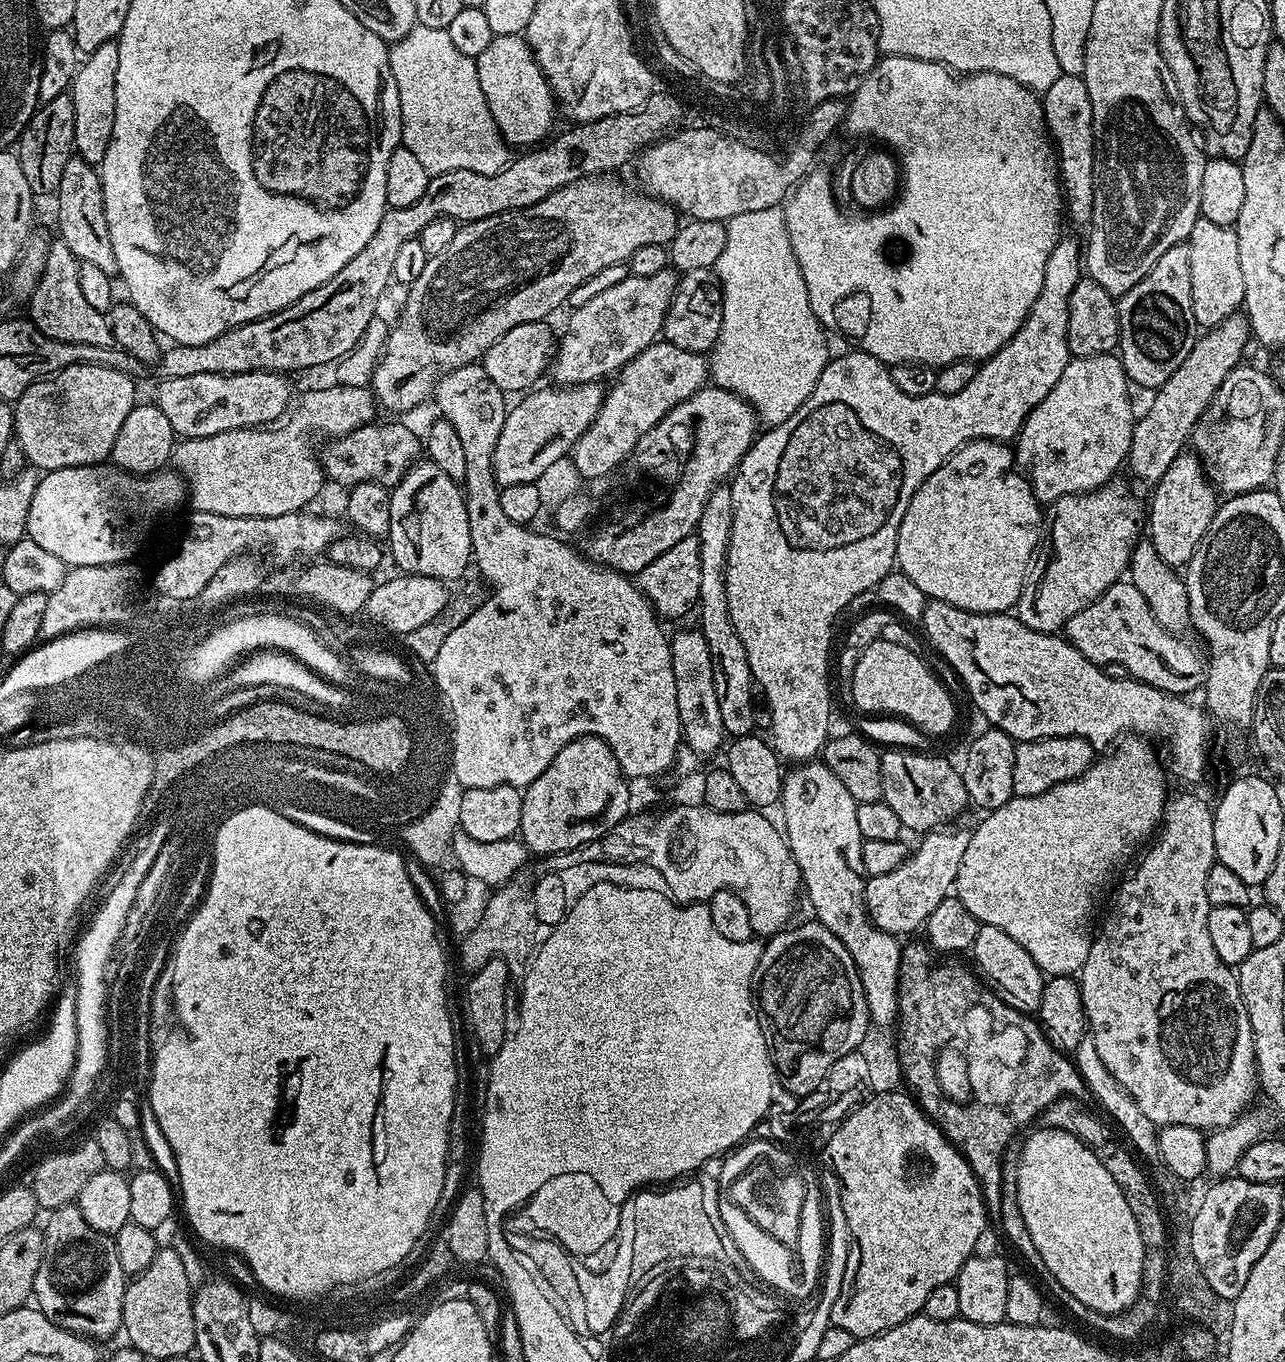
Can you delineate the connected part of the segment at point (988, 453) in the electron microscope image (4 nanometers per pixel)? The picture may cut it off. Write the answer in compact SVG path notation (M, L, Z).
M971 440L968 444L963 444L961 448L957 448L954 455L945 464L938 466L938 470L934 470L934 474L930 474L930 478L926 478L926 482L922 482L922 486L918 486L918 490L910 498L910 506L906 506L906 514L902 518L902 526L898 530L896 564L899 571L904 572L905 576L910 578L918 589L922 590L925 598L950 602L950 606L958 606L967 612L1007 613L1017 607L1024 585L1030 576L1028 563L1031 562L1032 555L1035 554L1036 547L1040 544L1040 531L1043 528L1045 531L1046 520L1045 517L1044 520L1040 517L1042 504L1036 499L1036 490L1032 487L1031 480L1016 467L1017 462L1013 449L1007 443L998 440Z

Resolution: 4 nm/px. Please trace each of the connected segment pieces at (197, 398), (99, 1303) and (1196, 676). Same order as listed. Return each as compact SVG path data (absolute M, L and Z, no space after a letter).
M247 372L233 376L190 374L186 378L170 376L161 379L154 402L162 414L170 418L170 426L177 437L210 438L223 431L275 425L289 411L294 400L288 380L287 375L278 372Z
M75 1203L51 1209L48 1225L43 1225L44 1253L42 1266L34 1278L32 1296L35 1307L59 1328L70 1330L97 1342L121 1331L122 1302L126 1277L122 1262L118 1262L115 1239L107 1232L99 1232L82 1218L82 1210Z
M1117 582L1109 588L1092 604L1074 614L1067 621L1062 629L1063 635L1070 641L1086 658L1094 663L1103 666L1108 662L1118 662L1128 671L1129 677L1133 680L1141 680L1143 684L1154 686L1163 692L1173 694L1192 694L1201 687L1206 679L1206 660L1200 657L1190 645L1183 639L1183 635L1175 632L1168 632L1154 616L1146 598L1130 582Z

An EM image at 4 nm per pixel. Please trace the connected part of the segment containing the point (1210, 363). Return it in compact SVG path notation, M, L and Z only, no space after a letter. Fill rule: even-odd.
M1239 312L1224 319L1218 327L1209 329L1197 339L1186 361L1153 393L1152 404L1133 425L1131 449L1126 461L1140 481L1154 486L1173 459L1183 453L1183 444L1189 441L1193 427L1208 409L1218 386L1243 361L1245 346L1251 336L1245 313Z

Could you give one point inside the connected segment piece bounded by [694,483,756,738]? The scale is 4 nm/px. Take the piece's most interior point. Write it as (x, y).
(733, 679)

